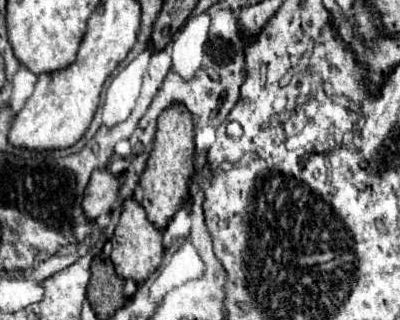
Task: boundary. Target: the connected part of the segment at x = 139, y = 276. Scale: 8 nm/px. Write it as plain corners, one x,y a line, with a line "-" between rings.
129,199
123,203
123,213
119,219
119,225
113,233
111,239
113,245
113,253
111,253
111,261
115,265
115,271
121,279
133,279
137,285
145,283
149,279
149,275
153,271
157,271
157,267
161,265
163,259
163,235
151,225
151,221
145,215
145,209
135,201

